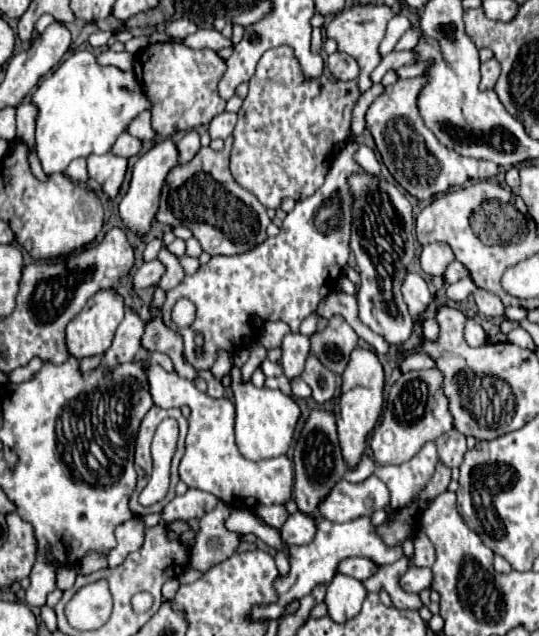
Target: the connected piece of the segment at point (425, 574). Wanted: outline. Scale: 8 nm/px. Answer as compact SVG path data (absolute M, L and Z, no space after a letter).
M411 566L399 580L405 592L421 592L423 588L429 588L431 582L433 582L431 568L417 568L417 566Z

